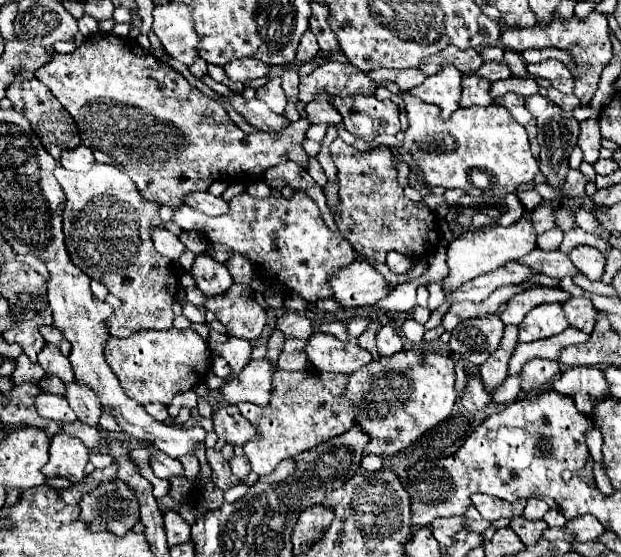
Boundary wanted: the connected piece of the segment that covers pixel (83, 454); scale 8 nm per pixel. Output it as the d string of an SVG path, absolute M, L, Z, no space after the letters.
M55 434L49 446L49 462L43 466L45 478L67 478L69 482L81 482L85 478L85 464L89 462L89 450L79 438L67 434Z

